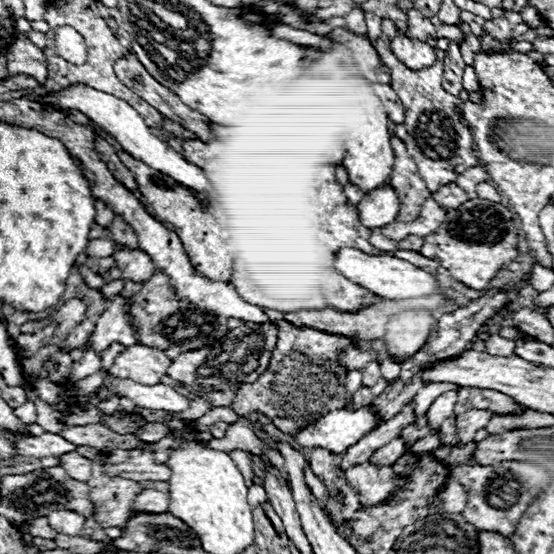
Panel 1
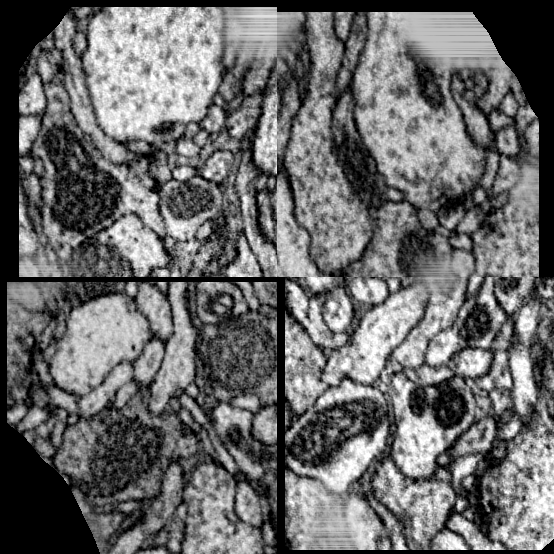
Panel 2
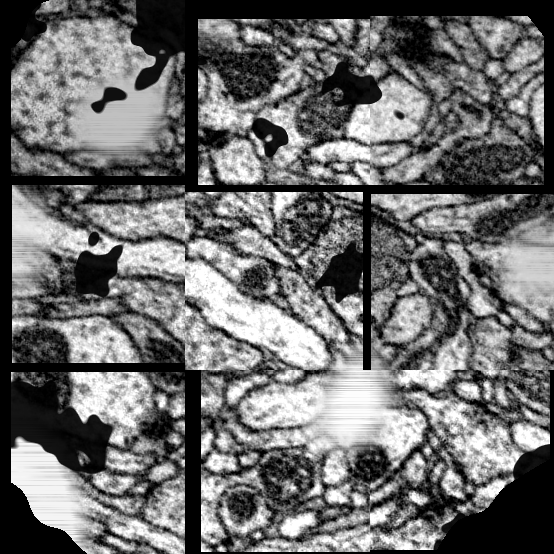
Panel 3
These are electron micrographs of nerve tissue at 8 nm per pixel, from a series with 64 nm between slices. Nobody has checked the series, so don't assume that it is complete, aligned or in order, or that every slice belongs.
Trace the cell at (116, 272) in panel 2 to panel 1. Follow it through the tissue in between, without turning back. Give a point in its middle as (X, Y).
(146, 366)

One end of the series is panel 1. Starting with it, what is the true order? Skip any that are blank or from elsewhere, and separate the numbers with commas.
1, 3, 2

